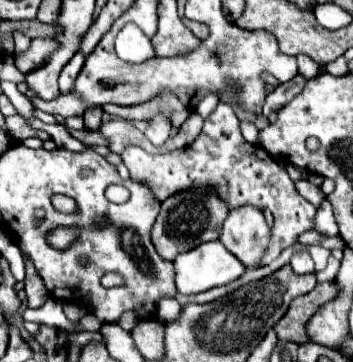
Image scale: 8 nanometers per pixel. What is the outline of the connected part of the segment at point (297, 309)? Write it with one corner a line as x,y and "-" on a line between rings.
325,282
325,284
317,284
309,294
303,294
301,298
295,298
287,310
287,314
273,326
277,338
281,342
291,340
297,344
307,342
307,334
305,334
305,324
311,318
311,314
315,314
315,310
319,306
323,306
325,302
329,302
331,298
335,298
337,290
335,290
335,282

